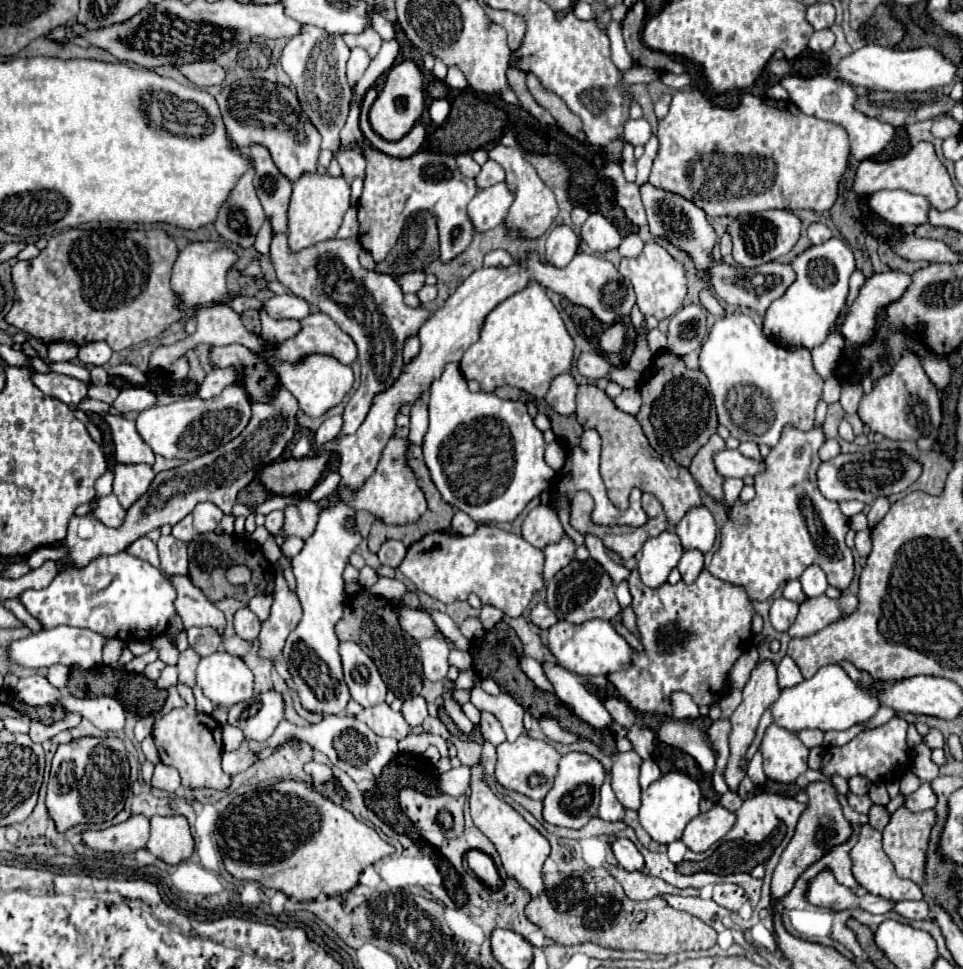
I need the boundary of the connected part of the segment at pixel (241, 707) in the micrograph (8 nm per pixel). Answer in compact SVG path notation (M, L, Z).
M275 690L265 692L261 698L235 704L229 710L227 724L243 730L247 740L265 742L277 724L283 720L283 698Z

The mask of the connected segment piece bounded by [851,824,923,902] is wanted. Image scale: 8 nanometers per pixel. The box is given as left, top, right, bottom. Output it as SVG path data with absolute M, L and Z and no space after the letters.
M869 824L861 826L861 836L859 836L857 846L851 850L851 858L853 858L853 876L859 882L859 886L863 886L867 892L881 896L881 898L887 898L887 900L895 900L895 902L899 902L899 900L921 900L923 898L923 892L915 882L899 878L895 874L893 862L883 852L881 832L873 830Z

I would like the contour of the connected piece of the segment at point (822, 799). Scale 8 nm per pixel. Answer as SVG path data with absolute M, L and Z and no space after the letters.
M813 782L813 784L807 786L809 804L807 804L805 812L801 814L801 818L797 822L797 830L795 830L791 842L787 844L787 848L783 850L783 854L779 858L779 864L773 872L773 880L771 880L771 902L773 902L773 906L777 906L779 900L791 892L797 878L811 864L821 860L829 852L829 848L845 844L849 840L849 836L853 834L851 822L845 820L835 794L837 794L837 790L833 788L833 784L827 784L827 782Z

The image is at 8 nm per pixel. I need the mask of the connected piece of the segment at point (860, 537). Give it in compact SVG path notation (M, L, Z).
M861 530L855 536L855 550L865 558L871 550L871 542L869 542L869 530Z

